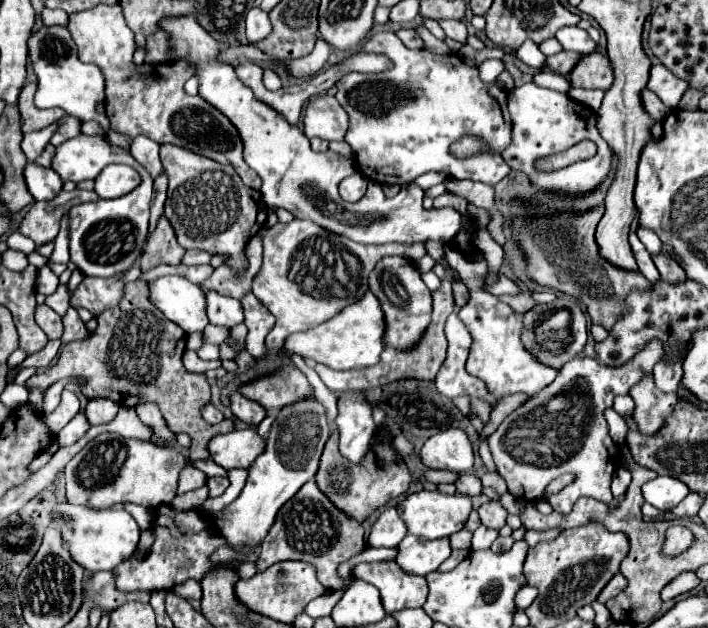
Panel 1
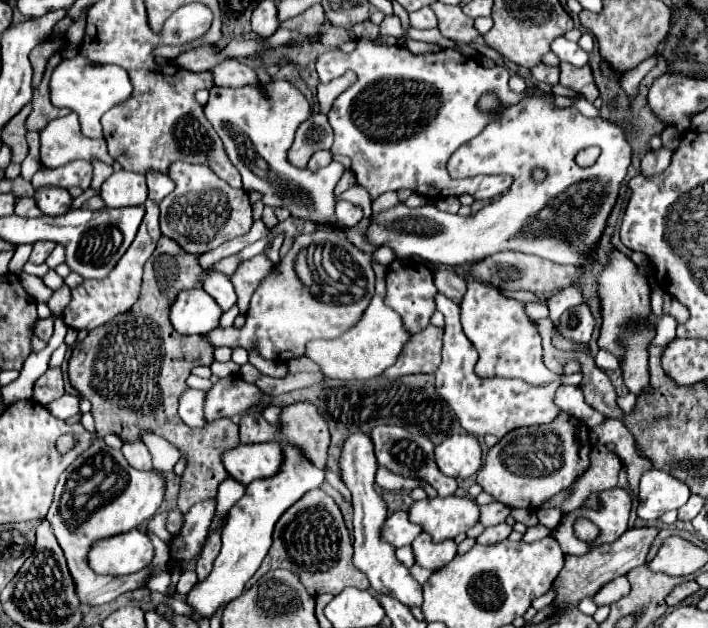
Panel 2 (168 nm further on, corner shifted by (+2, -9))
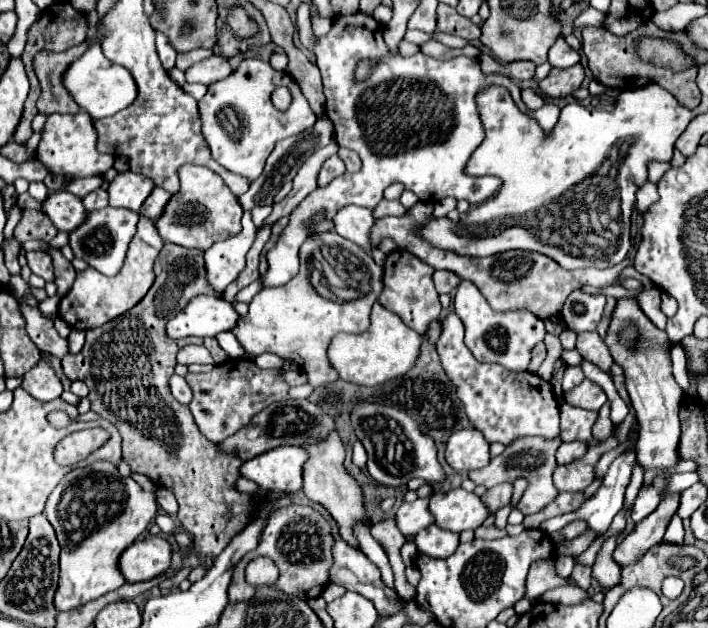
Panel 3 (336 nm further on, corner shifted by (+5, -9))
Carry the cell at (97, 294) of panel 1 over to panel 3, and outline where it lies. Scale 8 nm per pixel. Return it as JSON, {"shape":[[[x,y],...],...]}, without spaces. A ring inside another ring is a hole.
{"shape":[[[140,215],[137,224],[137,232],[133,237],[129,249],[126,253],[126,261],[120,269],[118,275],[114,277],[106,277],[102,273],[98,273],[96,269],[88,267],[84,271],[80,271],[76,275],[76,281],[72,285],[72,289],[60,299],[60,307],[58,307],[58,315],[72,327],[72,329],[94,329],[100,327],[104,323],[108,323],[110,319],[126,313],[128,309],[132,309],[150,289],[150,285],[154,283],[154,259],[158,257],[160,249],[162,249],[164,241],[158,235],[154,221],[148,221],[148,217]]]}

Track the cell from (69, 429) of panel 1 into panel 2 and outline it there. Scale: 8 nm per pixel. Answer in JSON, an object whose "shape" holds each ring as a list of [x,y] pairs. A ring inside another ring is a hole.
{"shape":[[[64,394],[46,407],[53,416],[65,419],[80,413],[79,401],[80,398],[77,395]]]}

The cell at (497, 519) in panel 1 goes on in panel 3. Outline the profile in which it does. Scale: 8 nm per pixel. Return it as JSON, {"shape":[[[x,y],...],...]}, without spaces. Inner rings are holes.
{"shape":[[[502,483],[502,485],[496,485],[496,487],[488,489],[486,495],[482,497],[482,501],[488,507],[490,515],[494,515],[500,507],[504,507],[504,505],[510,503],[510,497],[512,497],[512,485]]]}

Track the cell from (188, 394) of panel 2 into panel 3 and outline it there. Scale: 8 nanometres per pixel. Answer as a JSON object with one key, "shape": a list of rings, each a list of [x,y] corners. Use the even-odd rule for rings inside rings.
{"shape":[[[172,375],[170,389],[172,389],[172,395],[174,395],[176,401],[180,401],[182,405],[190,405],[190,401],[192,401],[192,389],[188,389],[188,383],[184,381],[184,377]]]}

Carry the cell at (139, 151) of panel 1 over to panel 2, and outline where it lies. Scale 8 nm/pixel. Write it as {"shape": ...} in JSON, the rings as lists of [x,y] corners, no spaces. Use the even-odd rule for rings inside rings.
{"shape":[[[147,173],[147,185],[149,185],[149,199],[155,203],[161,203],[171,189],[175,189],[175,181],[169,175],[163,173]]]}

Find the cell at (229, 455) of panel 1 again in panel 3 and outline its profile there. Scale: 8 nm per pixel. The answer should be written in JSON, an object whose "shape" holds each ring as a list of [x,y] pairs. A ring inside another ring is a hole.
{"shape":[[[282,445],[260,457],[248,459],[240,467],[240,475],[258,483],[264,491],[298,491],[302,487],[302,463],[308,459],[304,449]]]}

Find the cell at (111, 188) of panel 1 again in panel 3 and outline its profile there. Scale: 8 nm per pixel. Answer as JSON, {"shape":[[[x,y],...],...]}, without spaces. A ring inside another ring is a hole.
{"shape":[[[124,171],[118,173],[114,181],[110,181],[108,199],[112,207],[126,207],[130,211],[138,211],[152,189],[154,183],[148,177],[132,171]]]}

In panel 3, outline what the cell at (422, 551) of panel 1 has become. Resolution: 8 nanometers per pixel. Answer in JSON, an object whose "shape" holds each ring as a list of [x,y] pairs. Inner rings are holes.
{"shape":[[[430,525],[416,535],[414,543],[416,543],[418,551],[424,553],[426,557],[444,559],[444,557],[450,557],[456,551],[460,541],[458,541],[458,533],[440,529],[438,525]]]}

